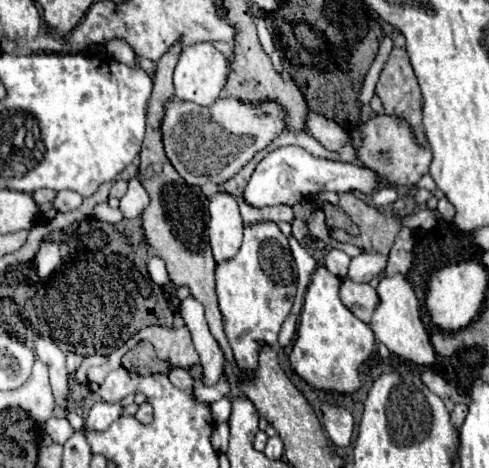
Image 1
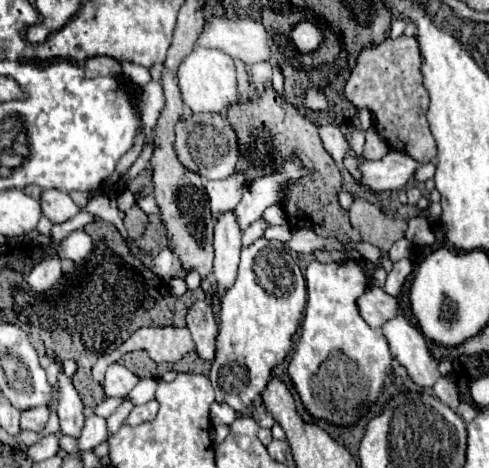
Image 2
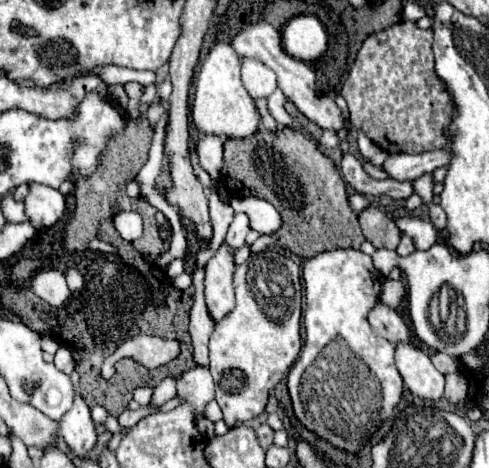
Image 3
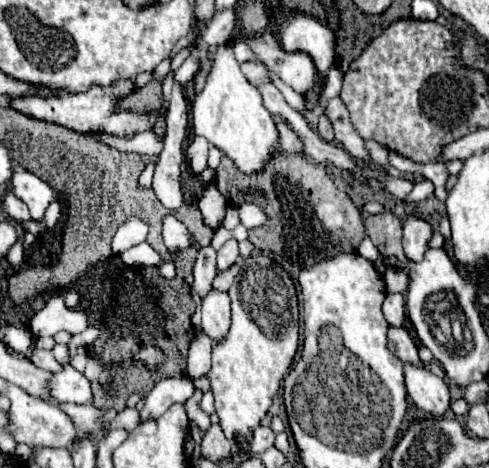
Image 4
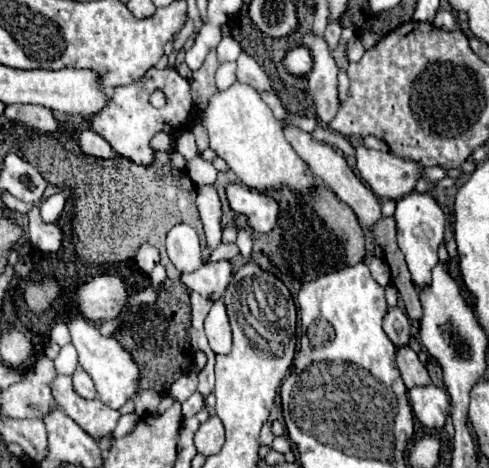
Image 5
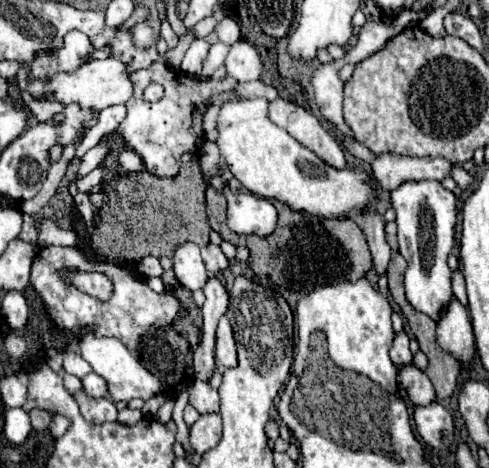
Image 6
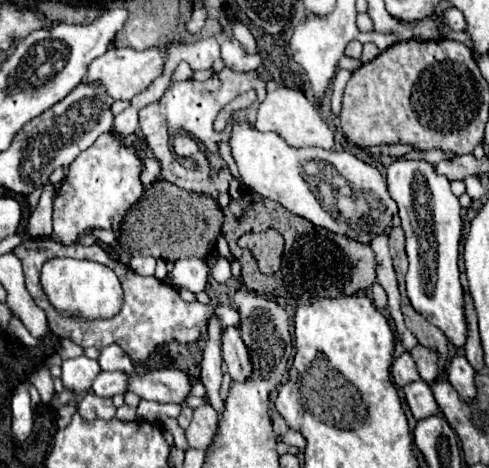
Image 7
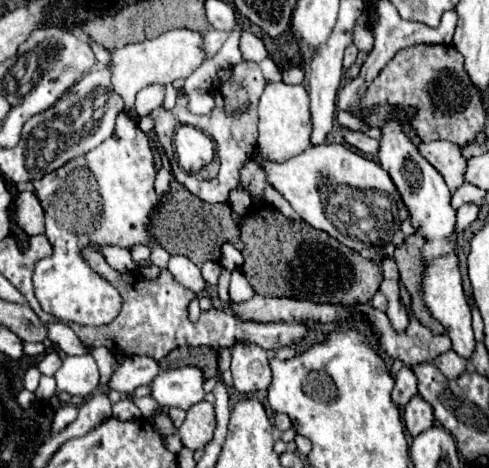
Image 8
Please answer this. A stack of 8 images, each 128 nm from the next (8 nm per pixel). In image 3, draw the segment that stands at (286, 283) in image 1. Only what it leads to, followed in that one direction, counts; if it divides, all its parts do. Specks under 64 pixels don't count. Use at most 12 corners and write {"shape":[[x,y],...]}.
{"shape":[[252,252],[210,336],[230,428],[300,352],[300,266]]}

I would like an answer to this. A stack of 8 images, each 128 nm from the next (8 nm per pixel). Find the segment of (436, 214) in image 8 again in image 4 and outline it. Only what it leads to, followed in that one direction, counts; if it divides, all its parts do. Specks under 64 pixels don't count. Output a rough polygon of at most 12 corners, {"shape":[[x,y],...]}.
{"shape":[[422,218],[404,220],[404,254],[420,262],[432,228]]}

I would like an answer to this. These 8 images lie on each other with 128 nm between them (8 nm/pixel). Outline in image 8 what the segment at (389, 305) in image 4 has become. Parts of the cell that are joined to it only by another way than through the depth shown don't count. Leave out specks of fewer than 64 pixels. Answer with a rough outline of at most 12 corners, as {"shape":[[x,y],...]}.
{"shape":[[402,366],[392,400],[404,408],[418,392],[416,374]]}

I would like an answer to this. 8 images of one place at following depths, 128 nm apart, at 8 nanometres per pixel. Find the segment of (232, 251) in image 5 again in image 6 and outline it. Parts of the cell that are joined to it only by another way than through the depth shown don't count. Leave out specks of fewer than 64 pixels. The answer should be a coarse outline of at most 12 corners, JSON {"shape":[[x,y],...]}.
{"shape":[[216,244],[202,248],[210,274],[220,274],[228,268],[228,258]]}

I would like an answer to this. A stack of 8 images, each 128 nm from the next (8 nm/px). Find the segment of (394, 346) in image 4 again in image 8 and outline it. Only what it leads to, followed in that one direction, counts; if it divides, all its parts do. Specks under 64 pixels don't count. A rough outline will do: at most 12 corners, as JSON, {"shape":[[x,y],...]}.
{"shape":[[420,394],[404,408],[412,436],[434,424],[432,406]]}

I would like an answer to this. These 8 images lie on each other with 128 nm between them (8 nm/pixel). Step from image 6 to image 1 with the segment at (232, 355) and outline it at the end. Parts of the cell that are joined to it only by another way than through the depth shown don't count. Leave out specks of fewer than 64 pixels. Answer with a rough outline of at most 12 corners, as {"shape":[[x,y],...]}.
{"shape":[[214,192],[206,232],[214,260],[242,244],[242,216],[232,194]]}

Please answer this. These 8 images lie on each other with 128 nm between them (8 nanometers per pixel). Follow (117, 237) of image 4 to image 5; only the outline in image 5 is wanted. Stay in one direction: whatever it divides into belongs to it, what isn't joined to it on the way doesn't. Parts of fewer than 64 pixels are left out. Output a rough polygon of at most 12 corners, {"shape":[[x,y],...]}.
{"shape":[[150,244],[138,248],[134,260],[140,270],[152,272],[158,264],[158,250]]}

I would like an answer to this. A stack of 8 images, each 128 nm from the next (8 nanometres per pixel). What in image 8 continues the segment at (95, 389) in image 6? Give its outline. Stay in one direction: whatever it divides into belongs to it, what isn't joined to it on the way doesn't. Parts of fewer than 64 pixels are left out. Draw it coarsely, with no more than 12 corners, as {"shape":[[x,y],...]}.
{"shape":[[128,356],[114,368],[106,390],[128,394],[160,372],[148,356]]}

